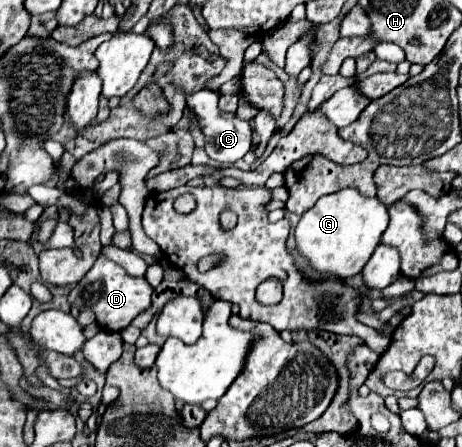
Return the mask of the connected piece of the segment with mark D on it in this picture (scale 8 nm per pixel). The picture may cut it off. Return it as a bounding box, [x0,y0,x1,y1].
[69,256,153,332]

